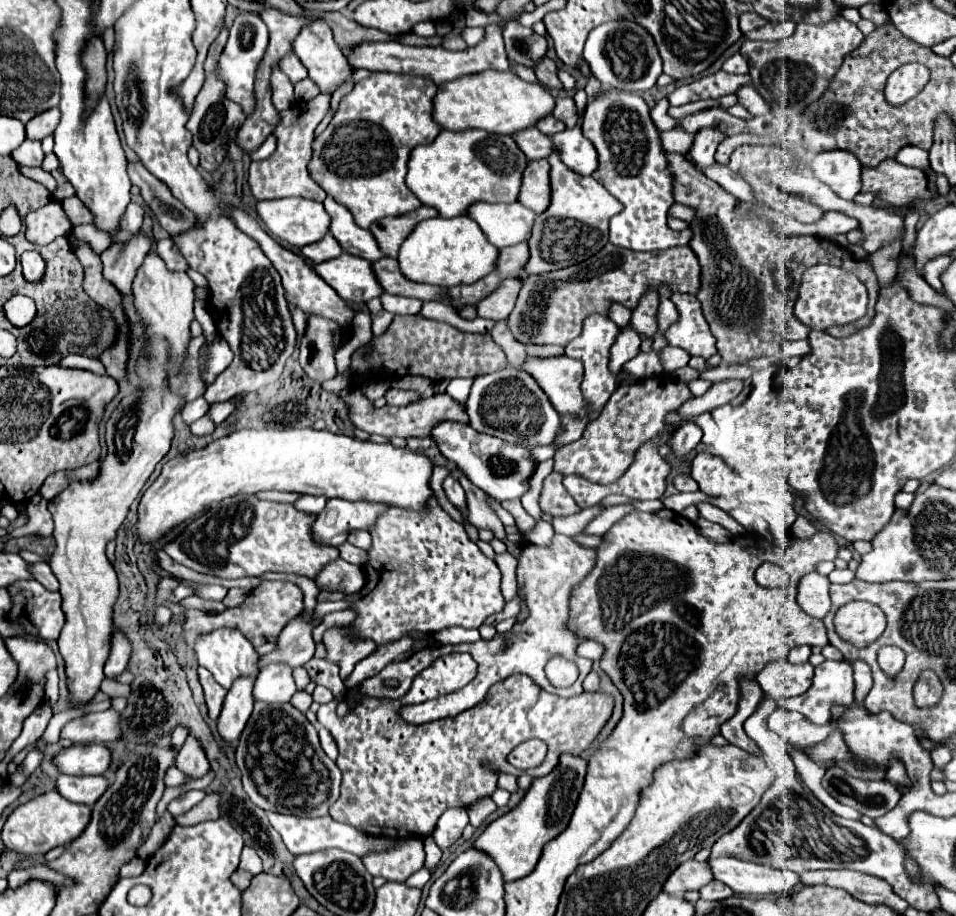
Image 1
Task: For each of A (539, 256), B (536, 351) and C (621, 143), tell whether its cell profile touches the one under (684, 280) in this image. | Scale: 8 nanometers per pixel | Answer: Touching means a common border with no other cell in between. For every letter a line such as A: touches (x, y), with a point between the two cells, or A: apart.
A: touches (568, 266)
B: touches (545, 344)
C: touches (645, 251)

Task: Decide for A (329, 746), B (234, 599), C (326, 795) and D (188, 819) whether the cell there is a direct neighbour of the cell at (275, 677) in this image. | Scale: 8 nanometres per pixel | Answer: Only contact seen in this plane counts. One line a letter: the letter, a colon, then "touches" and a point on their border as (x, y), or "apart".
A: apart
B: apart
C: touches (271, 702)
D: apart

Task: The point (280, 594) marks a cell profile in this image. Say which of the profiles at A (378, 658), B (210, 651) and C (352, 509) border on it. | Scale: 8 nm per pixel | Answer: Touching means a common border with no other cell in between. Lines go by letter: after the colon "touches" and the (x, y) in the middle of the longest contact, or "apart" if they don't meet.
A: apart
B: touches (229, 628)
C: apart

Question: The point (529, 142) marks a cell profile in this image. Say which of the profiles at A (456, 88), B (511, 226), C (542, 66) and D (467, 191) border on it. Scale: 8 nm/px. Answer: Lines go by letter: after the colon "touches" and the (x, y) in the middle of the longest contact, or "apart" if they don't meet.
A: touches (524, 129)
B: apart
C: apart
D: touches (520, 148)

